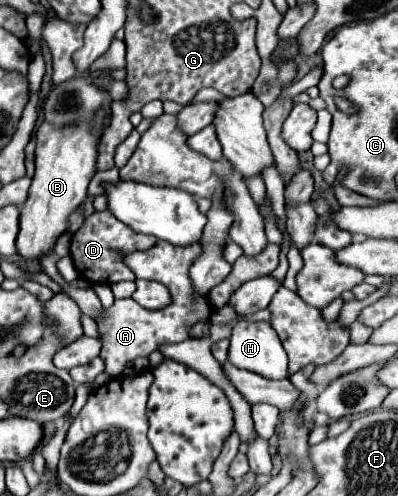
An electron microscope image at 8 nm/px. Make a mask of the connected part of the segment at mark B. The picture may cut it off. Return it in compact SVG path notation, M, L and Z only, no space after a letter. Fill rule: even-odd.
M42 123L36 133L36 175L32 177L32 185L28 191L26 203L20 207L20 231L16 239L18 255L24 261L40 261L44 255L48 255L58 237L68 231L70 215L84 203L88 195L88 183L96 173L96 143L100 139L100 133L90 133L86 125L76 127L50 127L50 123Z

